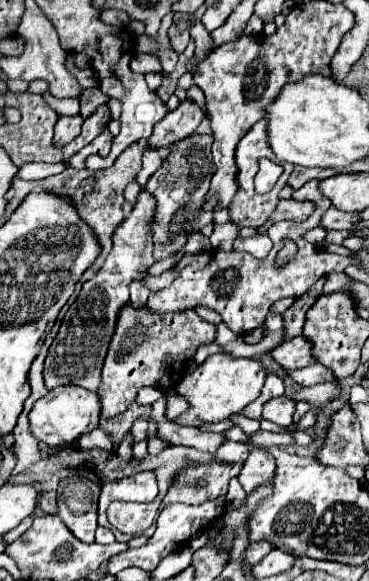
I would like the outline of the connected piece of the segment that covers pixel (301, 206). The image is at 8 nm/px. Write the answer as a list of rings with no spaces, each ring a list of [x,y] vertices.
[[[285,199],[279,201],[273,215],[269,217],[269,221],[265,221],[261,227],[257,227],[259,235],[267,235],[267,229],[283,219],[293,219],[293,221],[305,221],[309,215],[313,213],[313,203],[309,201],[293,201],[293,199]]]

